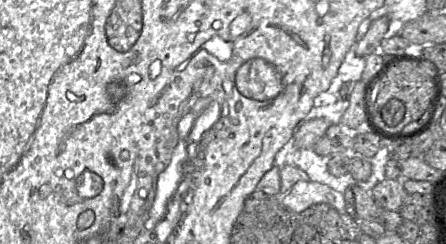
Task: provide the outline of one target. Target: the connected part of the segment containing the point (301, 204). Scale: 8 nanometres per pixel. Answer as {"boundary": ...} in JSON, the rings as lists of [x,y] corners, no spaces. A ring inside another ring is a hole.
{"boundary":[[[313,181],[296,183],[289,193],[282,197],[282,203],[289,211],[294,213],[300,213],[308,207],[319,203],[333,206],[340,215],[346,213],[343,193]]]}

